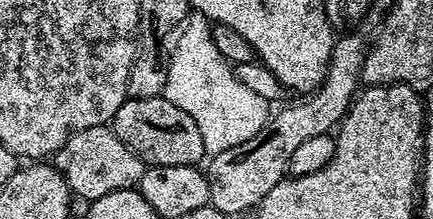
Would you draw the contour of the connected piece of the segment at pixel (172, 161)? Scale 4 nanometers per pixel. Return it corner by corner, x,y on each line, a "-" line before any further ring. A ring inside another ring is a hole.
164,94
155,98
125,99
123,106
119,106
114,114
111,127
119,142
127,145
149,166
197,166
207,156
203,134
199,134
199,126
195,126
191,114
179,110
179,106
175,106
175,102
168,100

